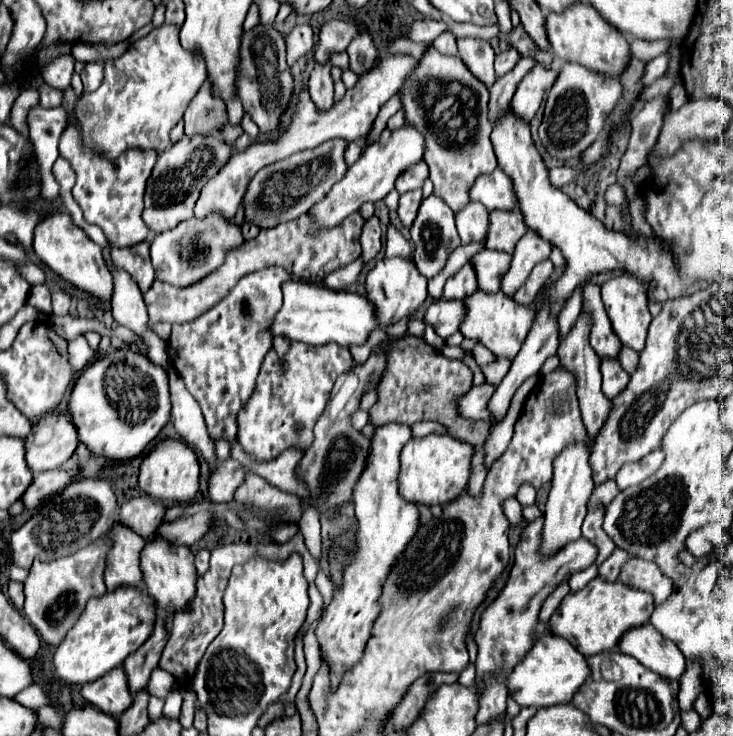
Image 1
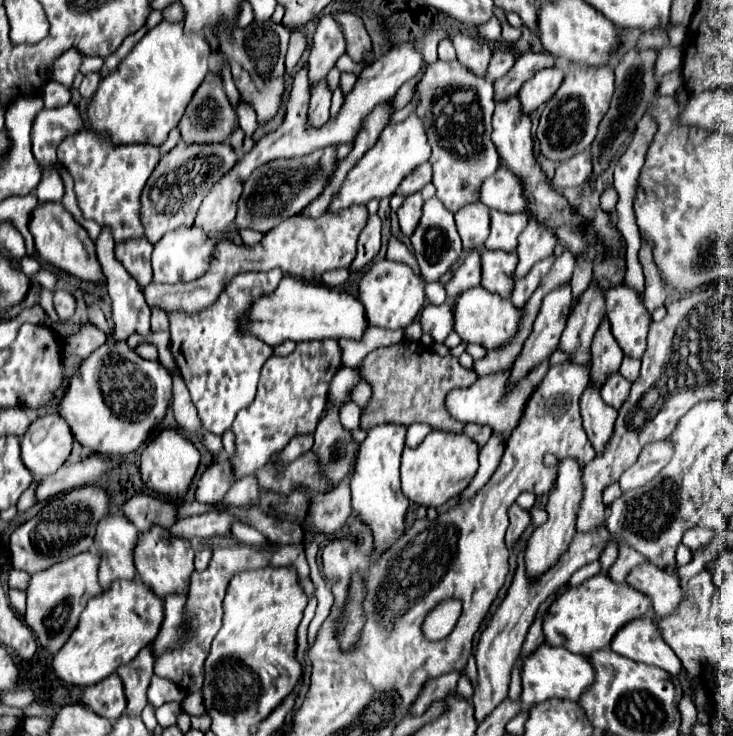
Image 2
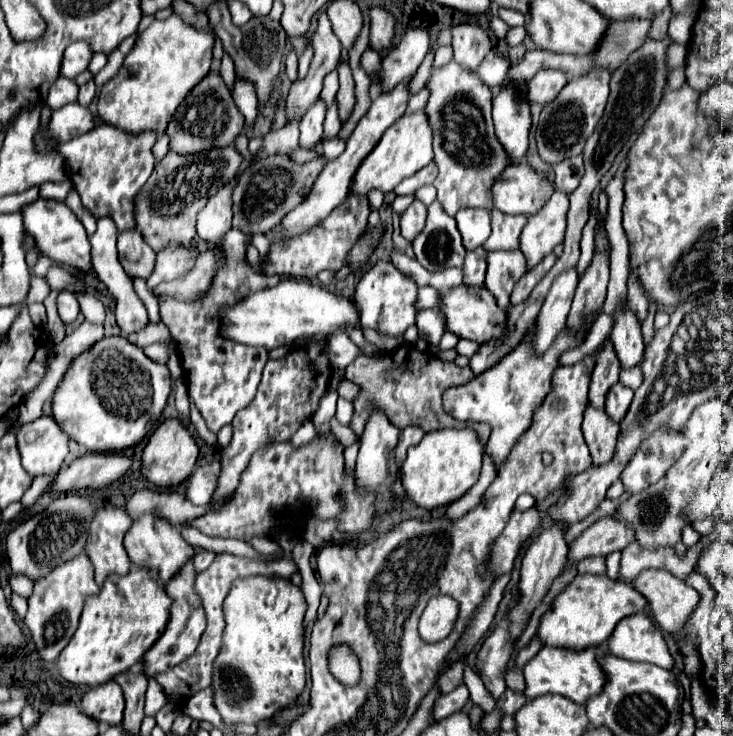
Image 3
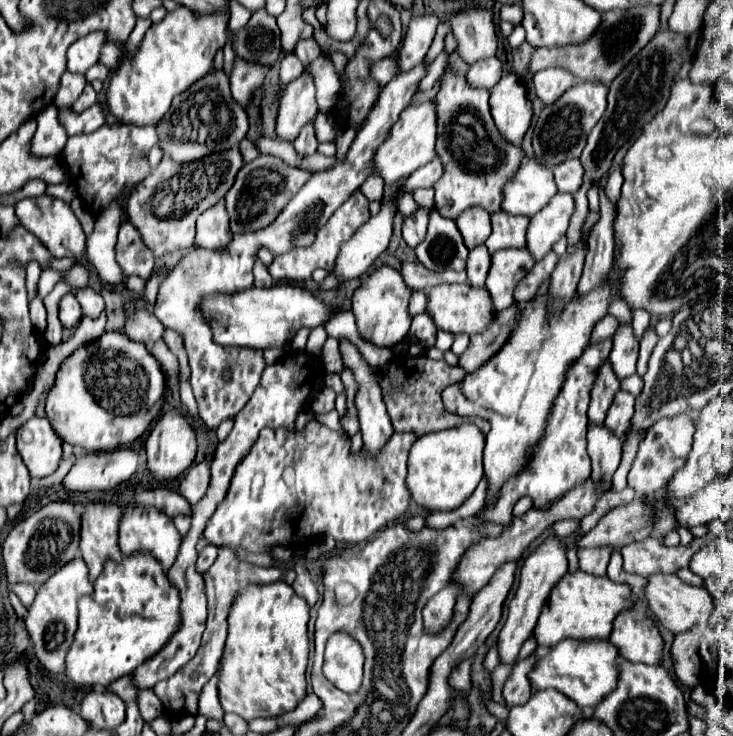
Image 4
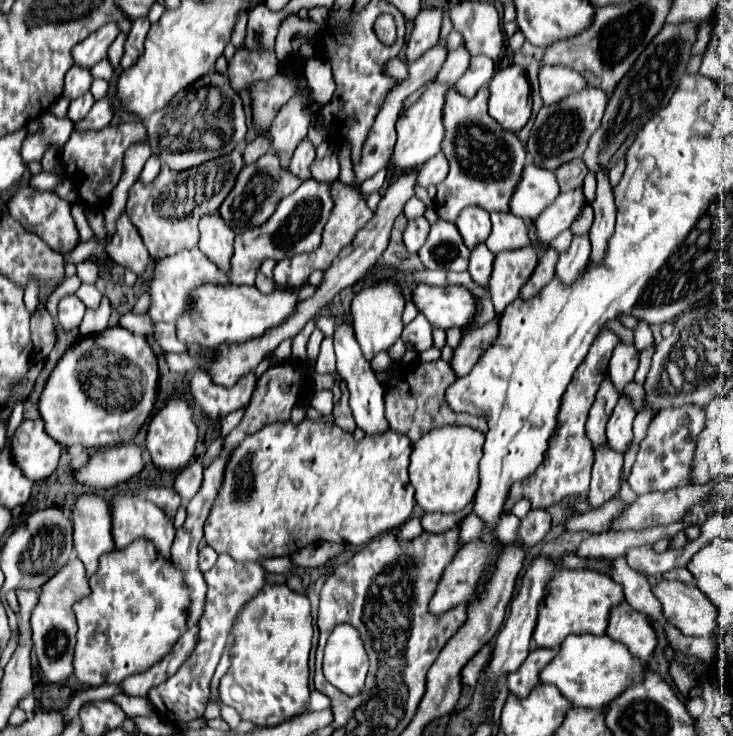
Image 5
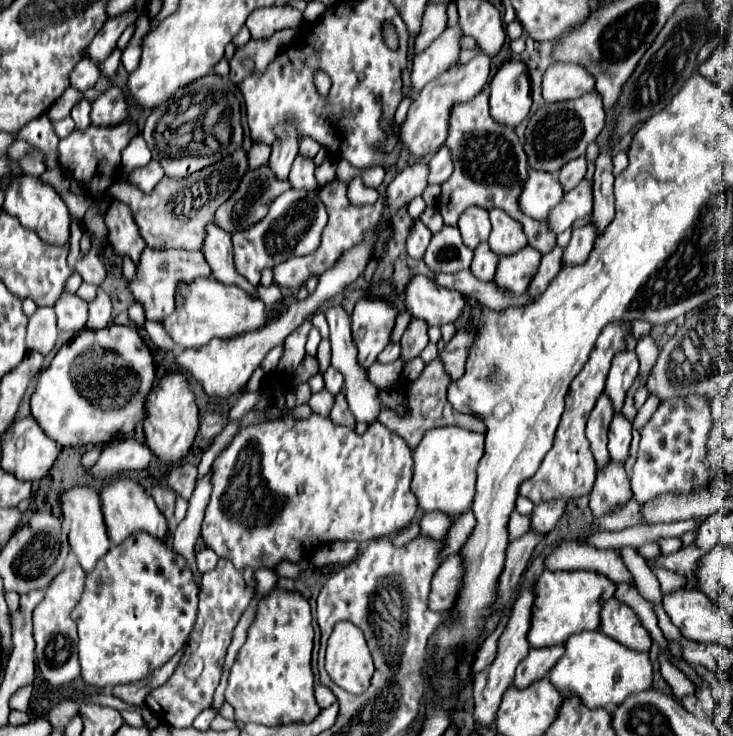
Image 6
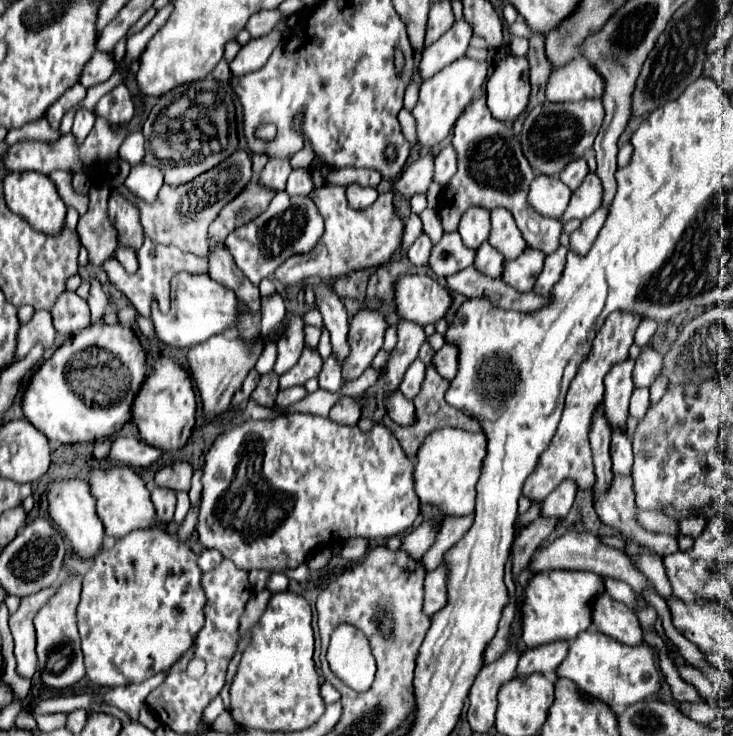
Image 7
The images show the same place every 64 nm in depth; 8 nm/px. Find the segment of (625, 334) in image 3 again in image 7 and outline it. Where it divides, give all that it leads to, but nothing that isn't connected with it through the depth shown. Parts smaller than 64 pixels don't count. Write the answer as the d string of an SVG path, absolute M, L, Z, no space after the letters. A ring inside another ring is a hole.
M624 360L608 372L604 384L606 384L606 396L604 396L604 416L608 416L608 424L612 432L626 432L626 420L628 420L628 400L634 390L632 384L632 370L634 360Z

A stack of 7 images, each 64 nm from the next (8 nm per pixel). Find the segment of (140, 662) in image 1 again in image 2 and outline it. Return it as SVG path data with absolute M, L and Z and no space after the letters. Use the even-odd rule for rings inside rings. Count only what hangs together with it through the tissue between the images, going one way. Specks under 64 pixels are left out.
M150 646L144 648L130 664L122 666L116 670L116 674L120 676L122 684L124 684L124 692L126 692L126 714L128 716L140 716L144 706L146 706L146 690L152 678L152 668L154 668L154 658L150 652Z

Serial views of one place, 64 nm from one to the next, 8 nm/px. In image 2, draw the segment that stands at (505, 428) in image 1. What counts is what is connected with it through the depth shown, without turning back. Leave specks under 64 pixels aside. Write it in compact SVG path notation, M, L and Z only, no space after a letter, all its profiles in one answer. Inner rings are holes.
M492 434L488 444L480 450L480 468L478 468L474 480L470 482L470 486L462 492L462 496L458 500L472 500L472 496L476 496L478 488L482 488L482 484L488 482L492 478L492 472L498 468L502 452L504 452L504 448L500 446L500 440Z

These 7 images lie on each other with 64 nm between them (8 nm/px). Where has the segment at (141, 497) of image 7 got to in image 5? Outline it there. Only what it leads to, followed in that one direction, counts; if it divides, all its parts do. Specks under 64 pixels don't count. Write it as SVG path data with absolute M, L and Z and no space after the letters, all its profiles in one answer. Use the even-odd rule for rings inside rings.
M116 492L110 500L112 504L112 536L114 536L114 544L116 548L126 548L132 540L136 538L148 538L152 540L158 550L168 558L170 556L170 546L174 540L174 524L170 522L170 518L160 512L160 508L156 508L156 504L148 502L148 500L140 500L138 494L128 494L128 492Z

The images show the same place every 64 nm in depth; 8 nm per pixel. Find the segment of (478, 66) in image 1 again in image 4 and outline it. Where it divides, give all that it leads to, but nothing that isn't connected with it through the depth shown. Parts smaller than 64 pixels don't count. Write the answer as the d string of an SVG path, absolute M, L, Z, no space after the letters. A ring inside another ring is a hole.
M476 6L460 10L452 16L450 26L458 38L458 52L468 64L496 54L498 30L494 24L494 12L490 8Z

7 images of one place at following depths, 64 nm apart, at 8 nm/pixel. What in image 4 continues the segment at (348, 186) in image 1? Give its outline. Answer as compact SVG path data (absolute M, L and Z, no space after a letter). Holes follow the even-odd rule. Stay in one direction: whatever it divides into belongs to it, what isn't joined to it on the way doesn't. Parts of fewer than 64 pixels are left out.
M426 100L420 104L410 104L394 124L390 138L378 148L374 162L376 174L384 178L386 184L400 182L408 178L416 168L428 164L436 156L436 140L438 140L438 124L436 124L436 102Z

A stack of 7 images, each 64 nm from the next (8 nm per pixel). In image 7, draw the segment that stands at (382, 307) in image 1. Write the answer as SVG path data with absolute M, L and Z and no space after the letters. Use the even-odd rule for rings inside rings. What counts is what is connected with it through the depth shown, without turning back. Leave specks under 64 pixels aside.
M360 310L354 316L354 320L350 322L350 332L348 332L350 356L342 364L344 382L356 380L370 366L372 358L382 346L386 328L388 326L378 312Z

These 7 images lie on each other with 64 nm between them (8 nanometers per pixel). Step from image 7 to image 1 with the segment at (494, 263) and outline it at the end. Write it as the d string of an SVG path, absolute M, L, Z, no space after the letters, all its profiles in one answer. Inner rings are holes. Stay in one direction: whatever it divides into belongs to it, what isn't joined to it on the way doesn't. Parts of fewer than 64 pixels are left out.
M466 262L452 278L448 278L444 286L444 298L464 300L464 296L470 296L476 290L476 272L472 272L472 262Z

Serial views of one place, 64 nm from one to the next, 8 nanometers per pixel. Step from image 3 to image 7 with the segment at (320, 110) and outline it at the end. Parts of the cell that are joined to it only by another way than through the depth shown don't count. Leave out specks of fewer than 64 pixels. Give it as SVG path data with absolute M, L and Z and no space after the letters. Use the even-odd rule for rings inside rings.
M292 170L292 174L288 176L288 184L286 184L286 192L288 196L306 196L312 192L312 180L308 170Z

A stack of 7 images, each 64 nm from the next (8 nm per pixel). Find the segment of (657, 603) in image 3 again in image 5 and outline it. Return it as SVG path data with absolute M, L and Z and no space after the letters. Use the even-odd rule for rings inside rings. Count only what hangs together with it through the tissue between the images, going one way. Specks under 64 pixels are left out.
M660 580L652 592L662 602L668 622L684 636L716 636L716 606L696 586Z

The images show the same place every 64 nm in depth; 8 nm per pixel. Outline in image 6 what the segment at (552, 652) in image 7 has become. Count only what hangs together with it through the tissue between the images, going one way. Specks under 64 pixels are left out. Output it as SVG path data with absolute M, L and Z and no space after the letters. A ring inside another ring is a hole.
M562 644L548 648L532 648L528 656L518 664L512 684L516 688L526 688L530 682L548 676L548 668L552 668L552 664L556 664L556 660L560 660L562 654L564 654Z

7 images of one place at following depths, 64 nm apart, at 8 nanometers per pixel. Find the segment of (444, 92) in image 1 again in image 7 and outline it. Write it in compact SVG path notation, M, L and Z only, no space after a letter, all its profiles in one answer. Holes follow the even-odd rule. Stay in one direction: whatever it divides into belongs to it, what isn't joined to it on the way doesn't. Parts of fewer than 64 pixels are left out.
M484 94L472 100L472 104L456 120L452 144L458 152L458 172L442 188L438 202L438 212L442 218L444 232L456 232L460 216L470 206L482 206L488 210L502 206L512 212L530 248L538 248L544 254L552 254L560 246L562 224L560 220L538 216L536 212L532 212L532 208L528 208L528 188L536 178L536 174L532 172L532 166L522 154L520 140L518 136L514 136L512 126L496 120L490 114Z

